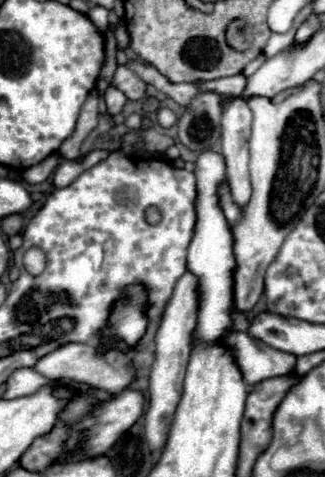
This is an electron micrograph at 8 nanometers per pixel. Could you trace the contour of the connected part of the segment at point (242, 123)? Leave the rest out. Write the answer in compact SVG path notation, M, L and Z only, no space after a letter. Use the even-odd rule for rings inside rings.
M233 98L221 120L221 154L227 166L227 180L231 184L233 200L243 206L251 196L249 184L249 152L247 140L251 132L251 108L247 102Z

